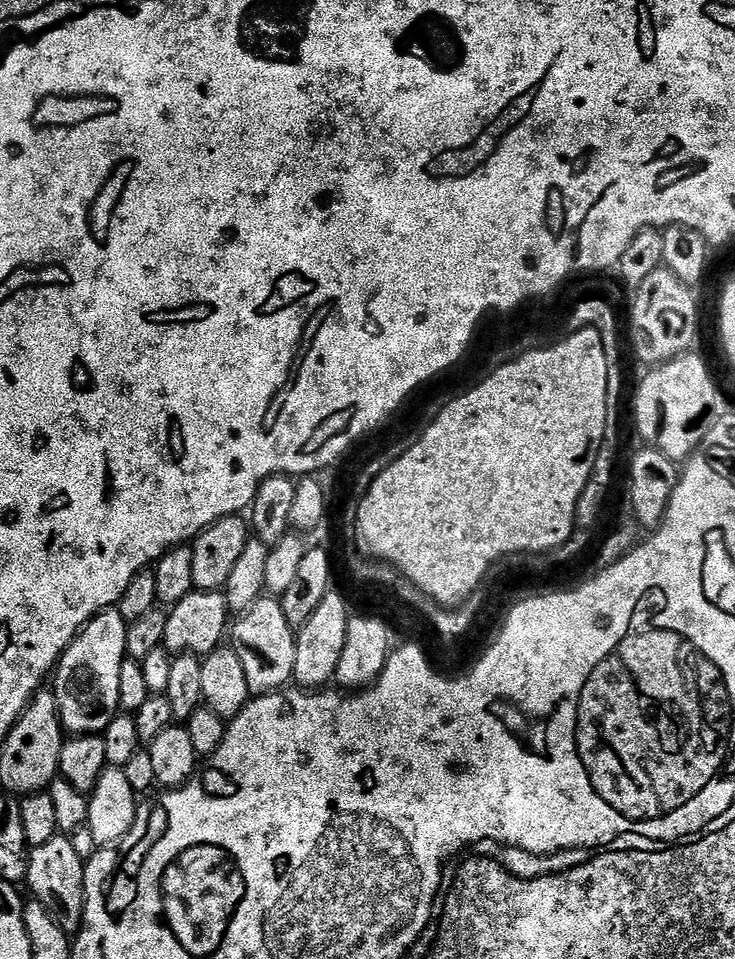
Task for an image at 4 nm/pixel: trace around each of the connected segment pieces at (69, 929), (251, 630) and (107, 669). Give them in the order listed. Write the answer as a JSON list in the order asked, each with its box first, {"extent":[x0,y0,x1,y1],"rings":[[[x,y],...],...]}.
[{"extent":[26,834,85,934],"rings":[[[57,834],[46,846],[31,849],[28,857],[28,878],[26,888],[58,922],[63,932],[75,934],[84,921],[84,866],[85,861],[78,858],[71,839],[67,835]]]},{"extent":[230,598,296,697],"rings":[[[261,598],[253,608],[239,617],[231,625],[230,647],[242,658],[242,670],[246,670],[246,686],[253,697],[266,696],[270,692],[279,692],[287,680],[294,677],[294,650],[296,632],[286,622],[279,599]]]},{"extent":[54,607,129,736],"rings":[[[110,607],[105,612],[97,614],[89,624],[84,625],[61,656],[59,664],[54,669],[54,680],[56,676],[54,691],[58,702],[60,724],[64,727],[65,733],[72,736],[101,735],[121,711],[118,686],[122,682],[122,662],[128,654],[126,650],[128,626],[129,621],[122,618],[119,607]]]}]

